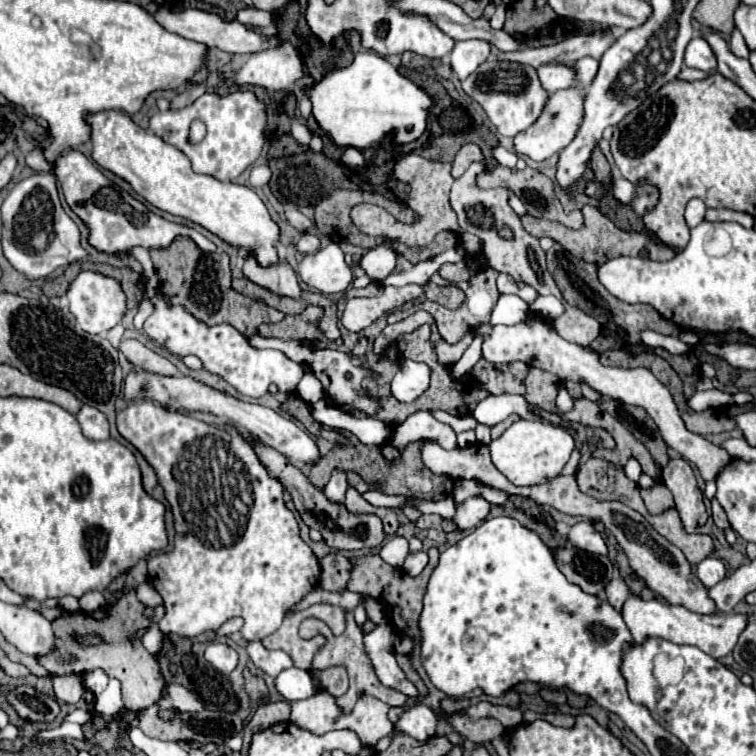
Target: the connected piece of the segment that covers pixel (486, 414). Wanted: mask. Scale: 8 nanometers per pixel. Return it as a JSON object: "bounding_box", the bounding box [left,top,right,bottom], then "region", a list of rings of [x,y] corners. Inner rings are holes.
{"bounding_box":[474,395,536,427],"region":[[[490,395],[474,409],[476,421],[488,427],[502,423],[512,413],[518,413],[524,419],[536,419],[536,415],[528,411],[528,403],[522,395]]]}

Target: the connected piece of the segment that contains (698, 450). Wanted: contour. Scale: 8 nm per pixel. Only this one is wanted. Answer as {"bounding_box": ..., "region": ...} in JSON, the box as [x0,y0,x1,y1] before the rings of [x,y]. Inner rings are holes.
{"bounding_box":[474,315,730,481],"region":[[[530,315],[526,321],[516,323],[516,325],[482,323],[474,329],[474,333],[486,337],[482,343],[482,357],[492,361],[492,363],[524,361],[528,365],[534,365],[534,367],[540,367],[544,371],[558,375],[562,381],[576,381],[578,383],[580,379],[584,379],[592,389],[596,389],[604,397],[612,397],[612,399],[624,401],[628,405],[636,405],[636,407],[646,409],[648,415],[656,421],[660,435],[666,441],[666,445],[676,449],[690,463],[694,463],[706,481],[714,481],[718,471],[722,471],[722,467],[726,467],[726,463],[730,463],[730,455],[722,447],[712,445],[704,437],[690,433],[686,429],[684,421],[678,415],[678,409],[676,409],[676,403],[674,403],[670,391],[646,367],[632,367],[632,369],[606,367],[600,363],[596,351],[584,349],[582,345],[576,345],[576,343],[562,339],[558,335],[558,331],[554,329],[552,321],[544,321],[536,315]]]}

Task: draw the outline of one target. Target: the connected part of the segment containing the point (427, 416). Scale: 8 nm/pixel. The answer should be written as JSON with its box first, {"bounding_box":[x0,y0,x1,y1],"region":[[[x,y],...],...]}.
{"bounding_box":[390,411,456,451],"region":[[[418,411],[406,419],[406,423],[400,423],[394,427],[394,435],[390,439],[392,447],[398,451],[406,447],[412,441],[434,441],[444,449],[456,449],[456,433],[448,423],[442,423],[434,419],[430,411]]]}

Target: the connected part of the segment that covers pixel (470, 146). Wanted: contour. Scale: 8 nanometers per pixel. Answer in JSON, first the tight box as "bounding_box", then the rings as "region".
{"bounding_box":[452,143,484,179],"region":[[[464,143],[464,145],[460,147],[460,151],[456,153],[454,163],[452,163],[452,175],[458,179],[472,161],[484,161],[484,155],[482,155],[482,151],[480,151],[478,145],[474,145],[474,143]]]}

